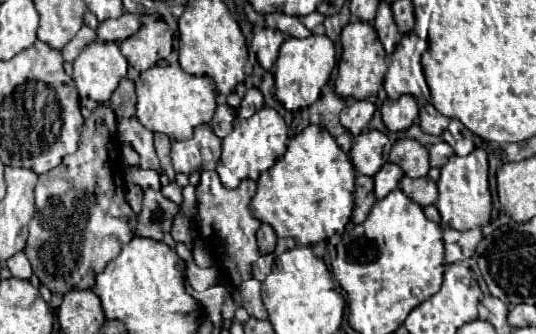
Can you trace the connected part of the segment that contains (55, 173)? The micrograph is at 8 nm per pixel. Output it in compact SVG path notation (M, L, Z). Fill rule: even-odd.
M90 115L84 123L84 131L80 135L78 151L64 157L60 167L44 173L38 177L36 185L36 213L28 225L30 237L26 241L24 253L32 263L34 273L38 275L40 283L46 285L54 295L64 295L70 289L92 289L94 277L120 255L122 245L126 245L134 235L134 211L126 201L124 191L124 175L122 175L122 161L114 147L120 143L114 139L114 117L112 115Z

